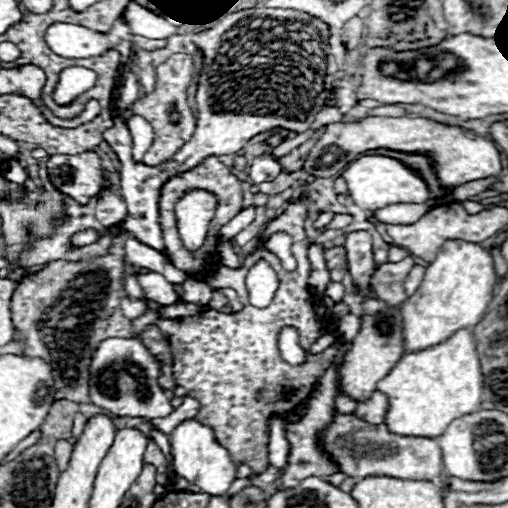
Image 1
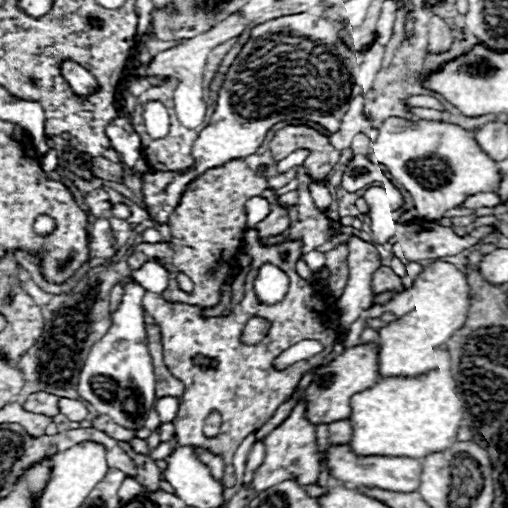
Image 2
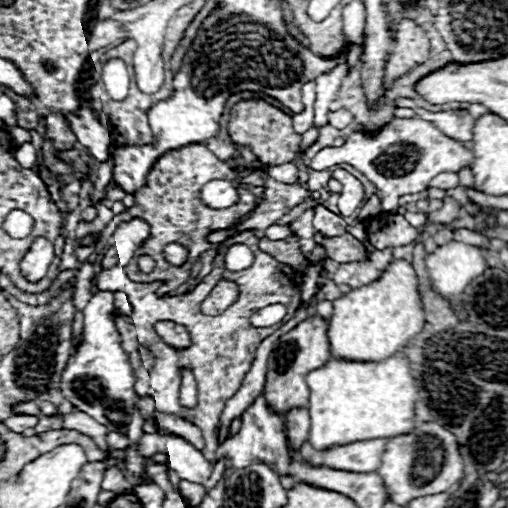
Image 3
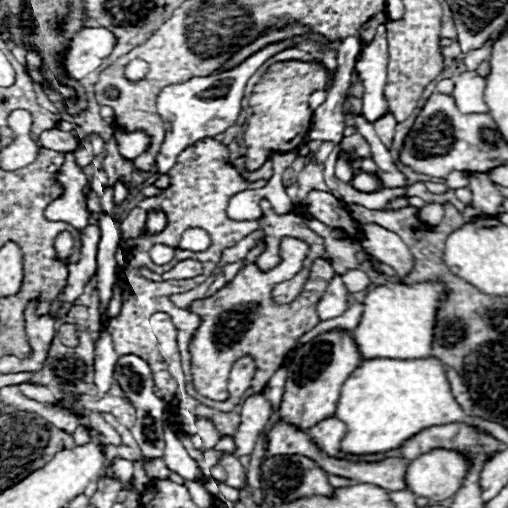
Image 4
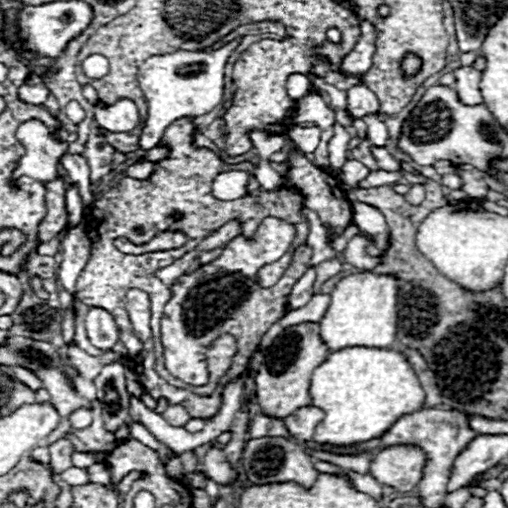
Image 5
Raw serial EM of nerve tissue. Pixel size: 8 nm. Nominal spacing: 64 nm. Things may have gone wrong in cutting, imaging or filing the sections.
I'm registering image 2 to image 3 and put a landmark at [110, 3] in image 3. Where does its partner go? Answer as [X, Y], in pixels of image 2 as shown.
[148, 40]

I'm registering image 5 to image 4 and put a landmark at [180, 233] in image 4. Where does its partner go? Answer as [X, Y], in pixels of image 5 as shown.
[161, 210]

